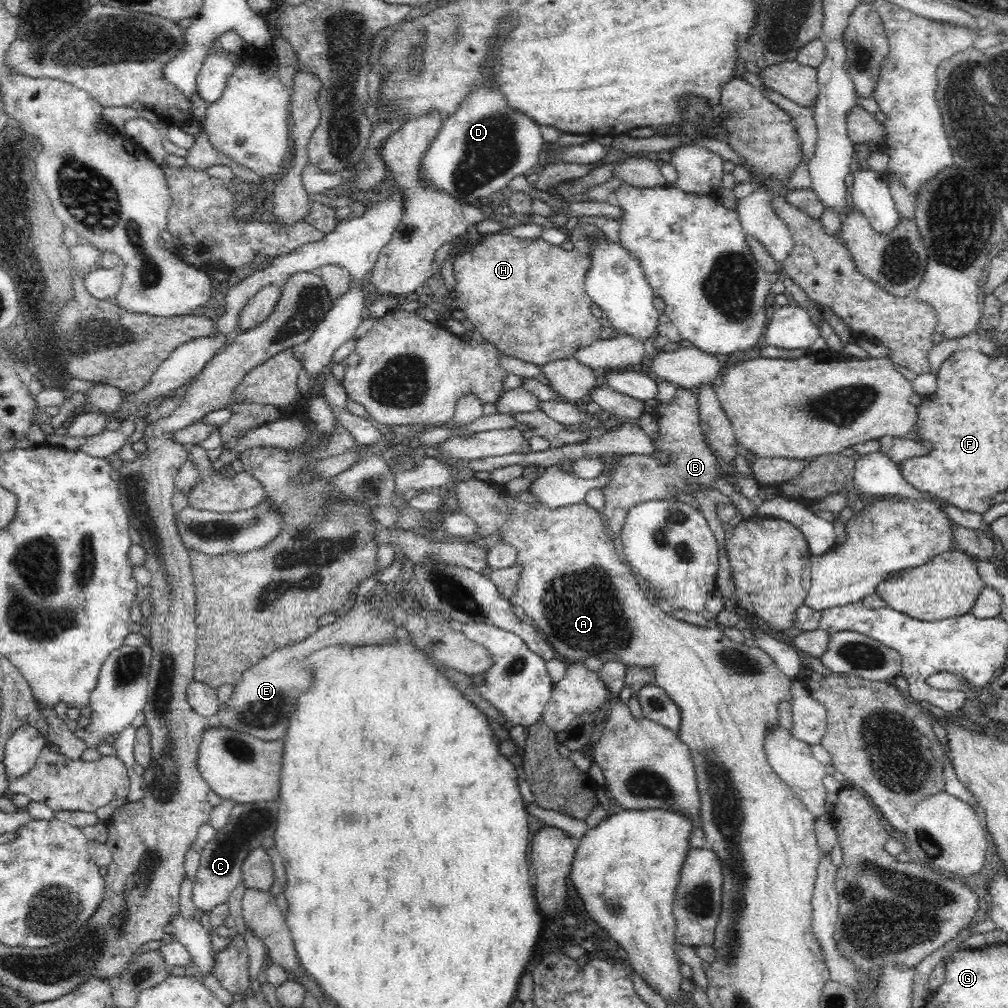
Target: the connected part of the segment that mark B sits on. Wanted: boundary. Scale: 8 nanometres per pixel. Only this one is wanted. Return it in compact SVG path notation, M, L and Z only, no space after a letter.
M677 387L674 399L668 404L658 404L651 416L658 423L658 437L652 439L654 449L662 451L669 462L662 465L651 454L626 455L612 462L610 483L602 488L602 517L611 534L621 532L630 508L635 504L649 500L677 500L680 494L691 494L695 497L696 491L717 489L715 480L728 477L721 469L699 426L699 409L694 391Z

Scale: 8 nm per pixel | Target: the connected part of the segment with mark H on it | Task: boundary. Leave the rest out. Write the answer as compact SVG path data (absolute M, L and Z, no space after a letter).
M508 232L486 235L469 251L456 255L452 262L455 279L453 293L455 294L456 306L464 312L465 318L474 324L477 334L494 344L499 352L539 367L555 360L569 359L580 348L586 348L586 346L590 346L590 344L596 342L600 334L600 328L602 327L598 321L599 318L594 316L591 311L593 300L588 296L585 289L585 274L588 266L590 266L588 257L580 258L580 254L576 250L567 251L562 249L560 245L554 246L548 244L542 237L519 238Z

